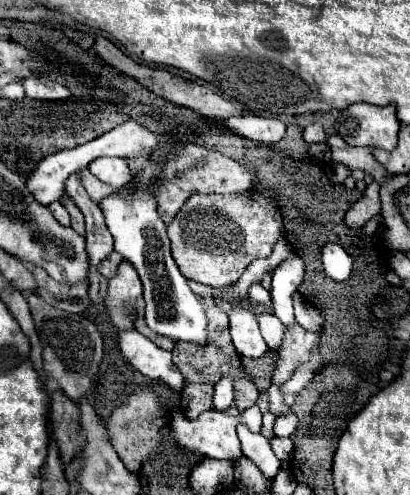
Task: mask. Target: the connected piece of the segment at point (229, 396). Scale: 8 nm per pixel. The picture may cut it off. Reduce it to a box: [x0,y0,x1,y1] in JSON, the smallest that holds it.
[213,381,233,409]

